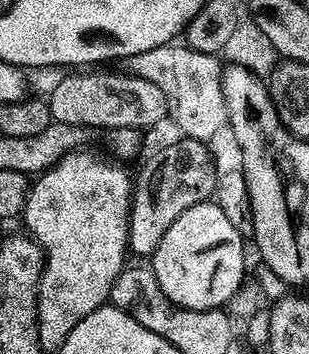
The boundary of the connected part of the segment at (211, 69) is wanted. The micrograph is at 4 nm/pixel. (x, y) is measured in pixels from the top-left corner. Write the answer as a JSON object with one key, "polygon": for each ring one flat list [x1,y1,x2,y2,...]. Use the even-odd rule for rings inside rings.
{"polygon":[[171,44,132,56,128,60,128,70,129,73,156,84,156,88,164,92,169,117,174,117,175,124,182,129,181,133,185,137,209,143,210,138,216,137,228,126,227,100,223,86,224,66,218,61,219,55,196,52,185,44]]}

